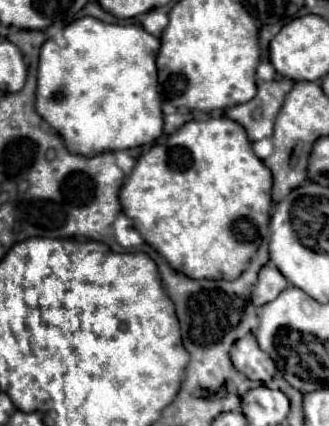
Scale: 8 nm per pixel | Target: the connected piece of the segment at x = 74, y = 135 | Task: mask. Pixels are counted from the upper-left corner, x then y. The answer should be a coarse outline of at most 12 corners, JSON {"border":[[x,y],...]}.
{"border":[[80,18],[42,44],[36,112],[70,154],[163,133],[160,40]]}

